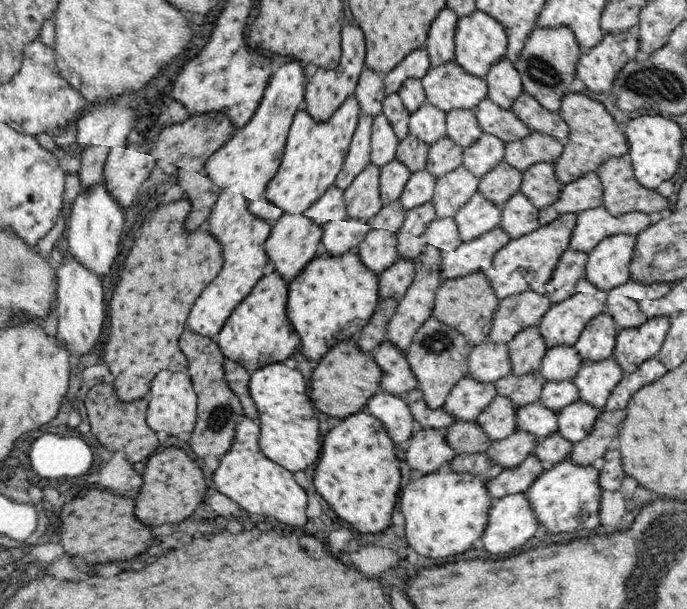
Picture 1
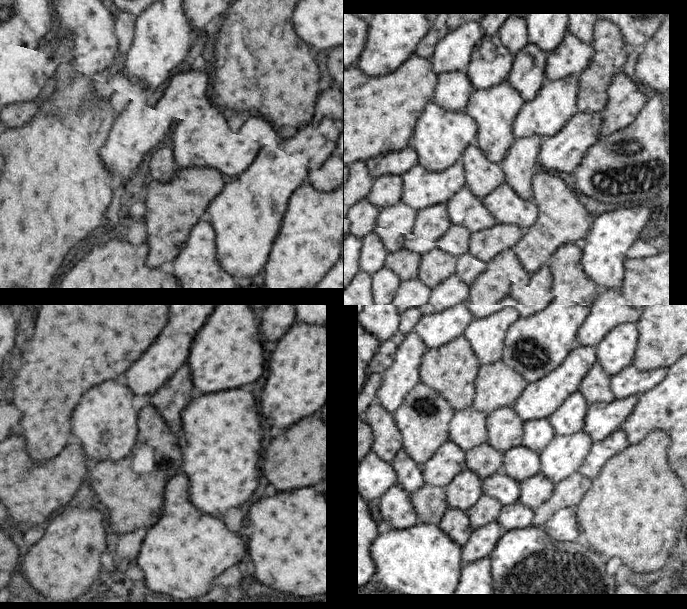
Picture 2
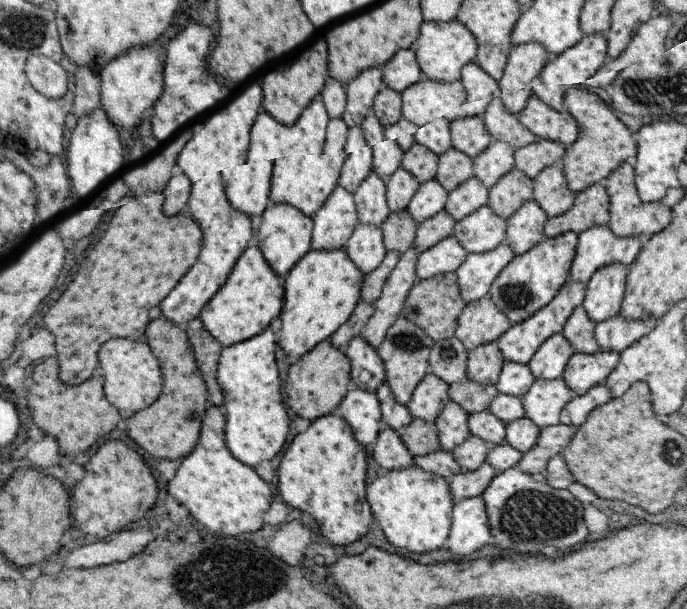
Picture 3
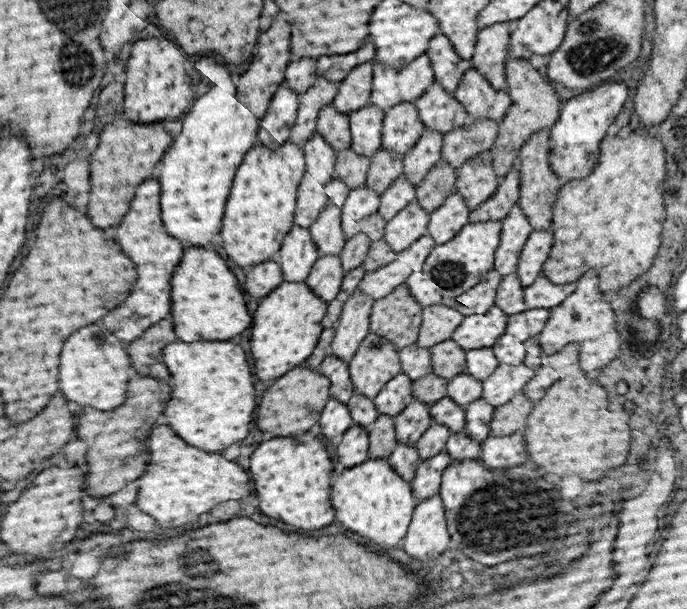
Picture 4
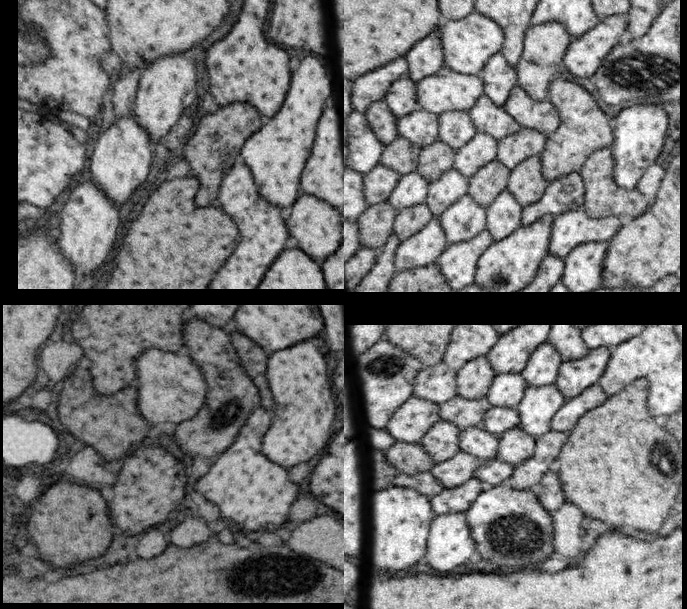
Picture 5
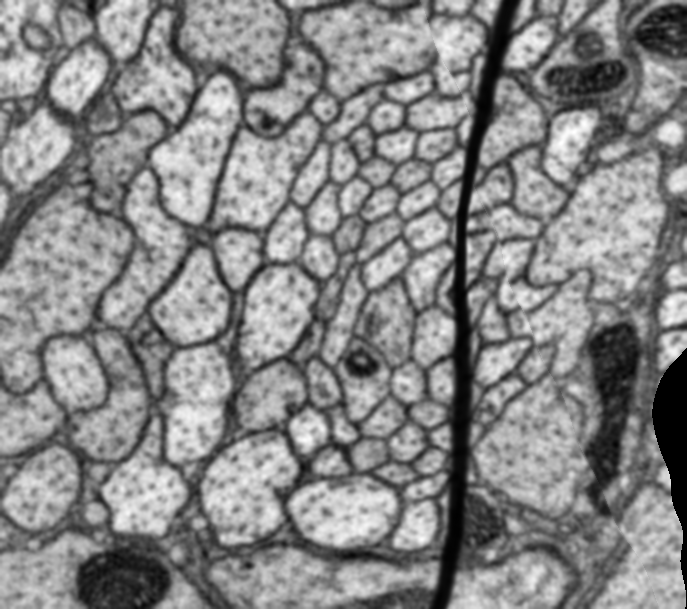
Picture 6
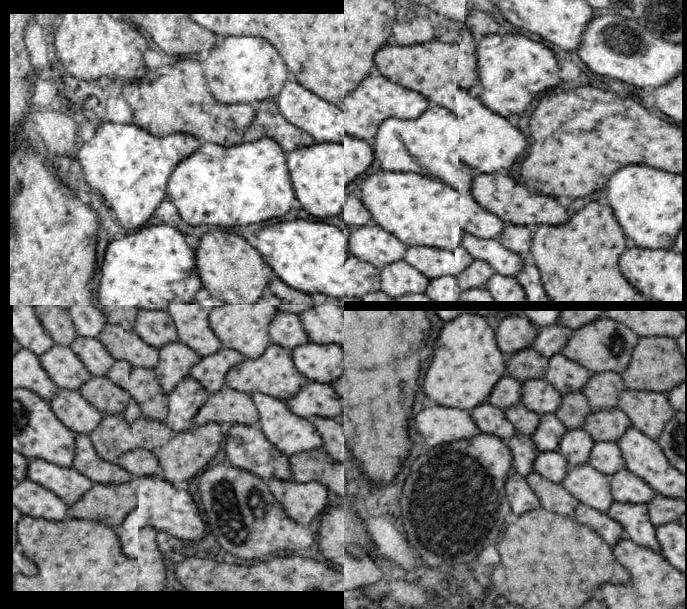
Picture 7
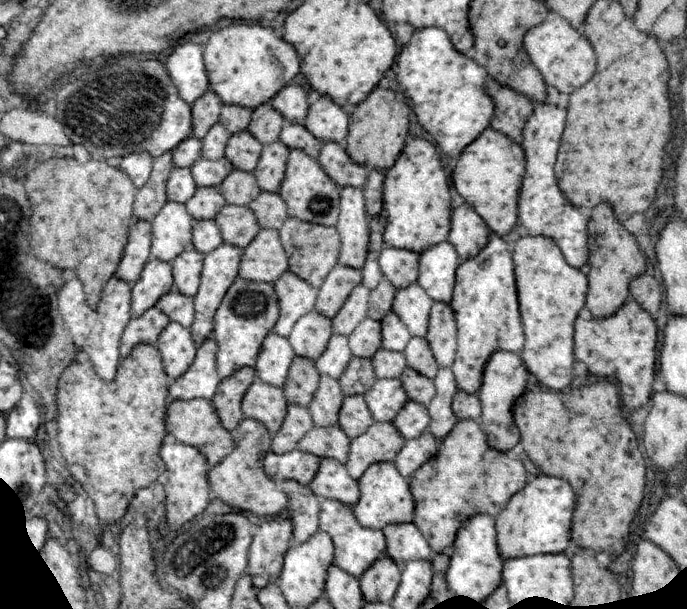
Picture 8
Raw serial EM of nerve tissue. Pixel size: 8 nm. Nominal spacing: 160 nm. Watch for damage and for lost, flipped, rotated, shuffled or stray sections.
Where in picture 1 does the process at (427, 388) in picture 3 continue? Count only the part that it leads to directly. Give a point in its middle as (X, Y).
(467, 401)

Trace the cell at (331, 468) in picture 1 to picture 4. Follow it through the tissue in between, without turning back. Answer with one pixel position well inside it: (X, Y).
(293, 478)

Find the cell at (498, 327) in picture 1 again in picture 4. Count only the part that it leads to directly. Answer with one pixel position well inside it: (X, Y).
(437, 322)

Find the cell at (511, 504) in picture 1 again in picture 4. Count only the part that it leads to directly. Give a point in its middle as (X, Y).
(426, 536)

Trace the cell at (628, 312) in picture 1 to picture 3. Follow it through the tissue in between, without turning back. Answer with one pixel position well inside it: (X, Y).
(579, 330)

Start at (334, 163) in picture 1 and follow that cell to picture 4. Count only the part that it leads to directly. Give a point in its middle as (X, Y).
(262, 208)

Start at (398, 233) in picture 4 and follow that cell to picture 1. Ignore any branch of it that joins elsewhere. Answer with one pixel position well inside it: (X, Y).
(477, 216)

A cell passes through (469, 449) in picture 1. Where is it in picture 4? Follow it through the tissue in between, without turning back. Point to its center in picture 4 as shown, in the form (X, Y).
(382, 441)

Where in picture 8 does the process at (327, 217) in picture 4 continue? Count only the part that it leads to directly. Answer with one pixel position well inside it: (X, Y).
(412, 304)

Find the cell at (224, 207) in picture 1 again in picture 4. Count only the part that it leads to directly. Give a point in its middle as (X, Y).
(145, 238)

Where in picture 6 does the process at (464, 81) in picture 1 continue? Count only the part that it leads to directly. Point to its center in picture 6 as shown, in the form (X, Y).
(431, 113)

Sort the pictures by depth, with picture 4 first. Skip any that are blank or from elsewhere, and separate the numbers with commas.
4, 7, 2, 8, 6, 3, 5, 1

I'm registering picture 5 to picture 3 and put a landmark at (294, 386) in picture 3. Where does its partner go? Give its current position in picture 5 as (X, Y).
(327, 389)

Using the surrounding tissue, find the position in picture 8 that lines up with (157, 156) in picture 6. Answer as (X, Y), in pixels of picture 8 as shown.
(573, 292)

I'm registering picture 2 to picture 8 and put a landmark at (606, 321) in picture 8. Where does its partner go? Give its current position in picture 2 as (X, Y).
(224, 157)

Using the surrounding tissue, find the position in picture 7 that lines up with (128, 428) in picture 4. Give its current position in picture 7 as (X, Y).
(181, 95)

